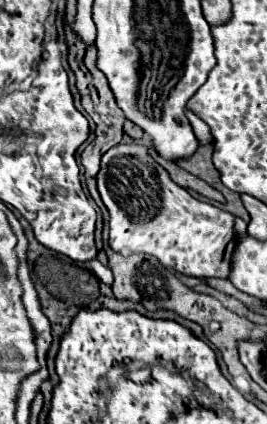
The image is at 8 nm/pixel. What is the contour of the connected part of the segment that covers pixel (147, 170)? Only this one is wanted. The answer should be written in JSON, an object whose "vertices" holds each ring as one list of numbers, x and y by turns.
{"vertices":[[116,144,102,156,98,172,98,192,104,206,110,212,110,248,118,254,150,254,156,256,164,266,174,268,180,274,194,278,228,278,230,260,236,246,234,216,208,202,200,202,190,192,180,188,168,172,150,156,148,148,132,144]]}

